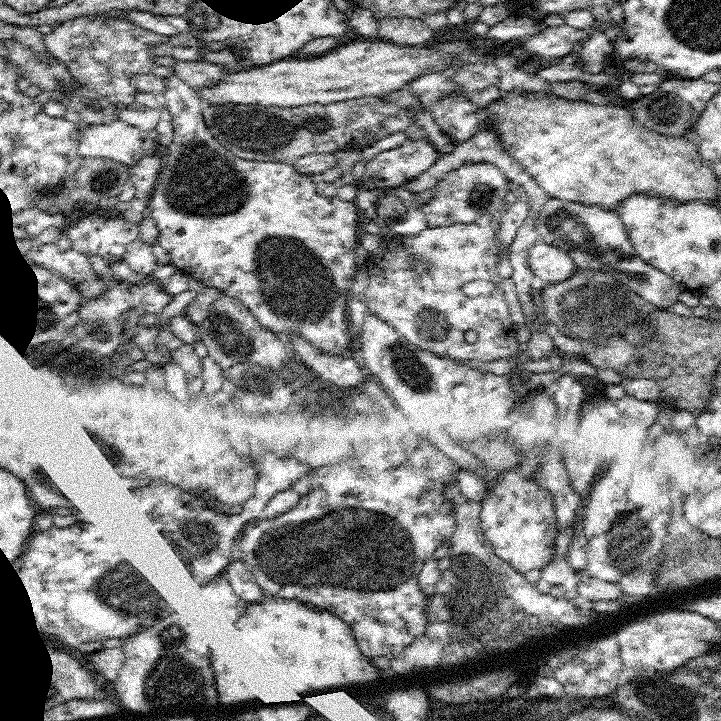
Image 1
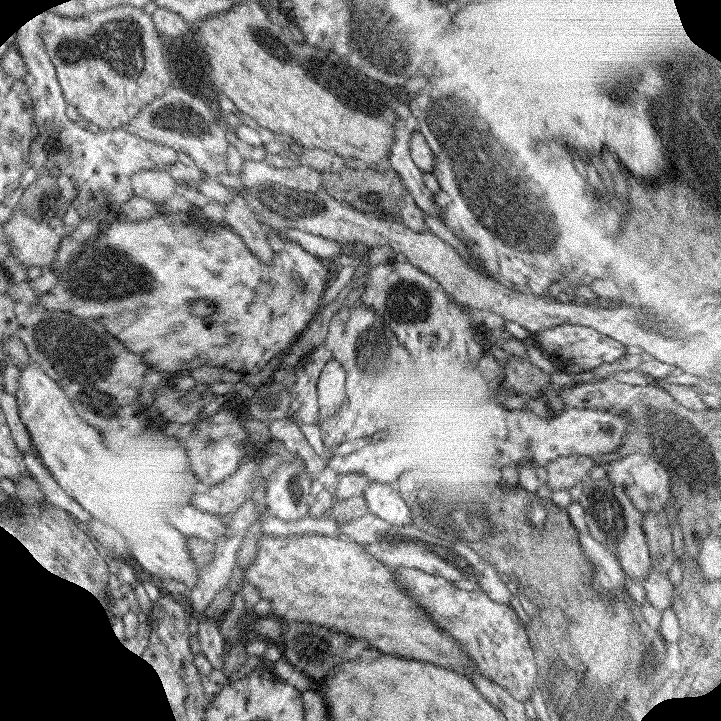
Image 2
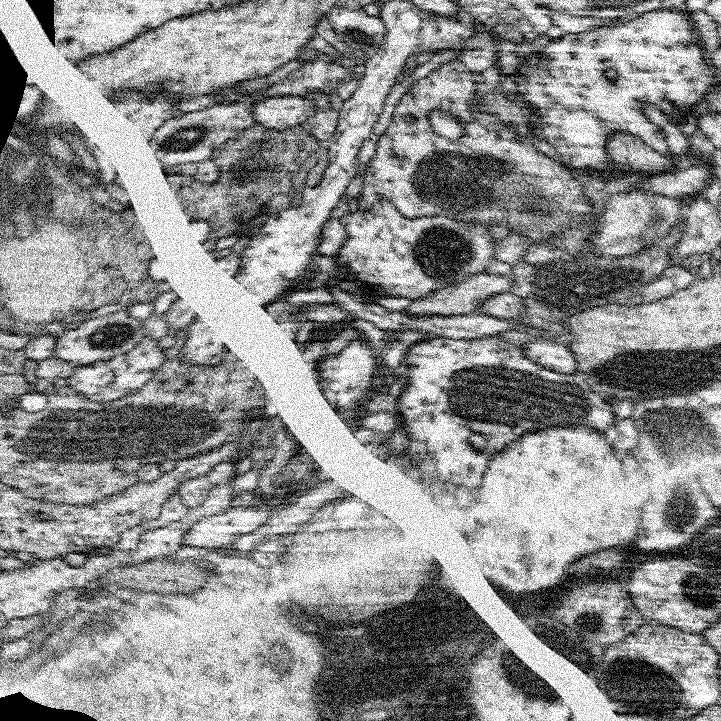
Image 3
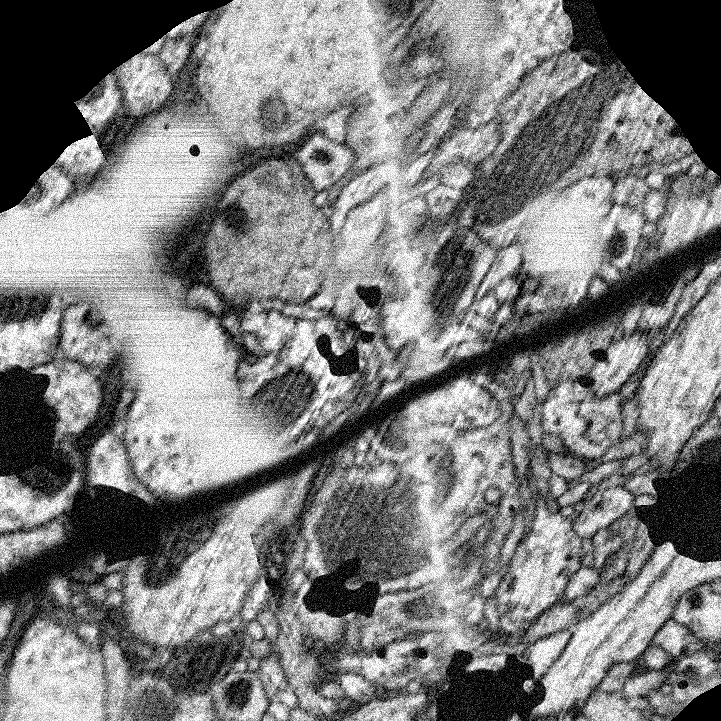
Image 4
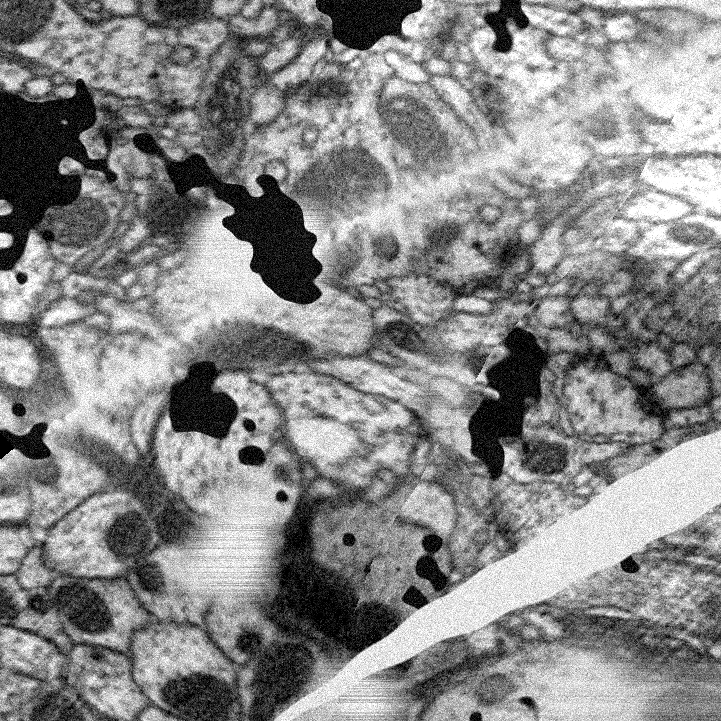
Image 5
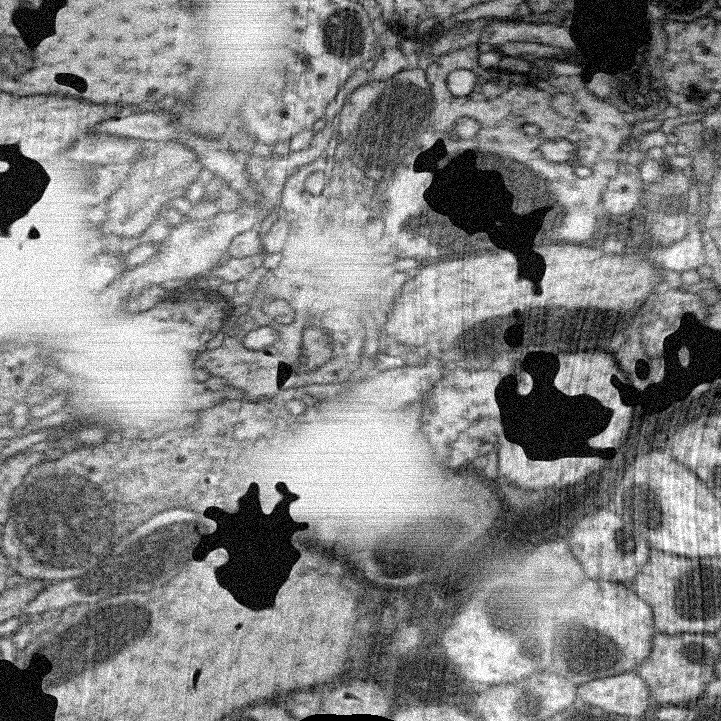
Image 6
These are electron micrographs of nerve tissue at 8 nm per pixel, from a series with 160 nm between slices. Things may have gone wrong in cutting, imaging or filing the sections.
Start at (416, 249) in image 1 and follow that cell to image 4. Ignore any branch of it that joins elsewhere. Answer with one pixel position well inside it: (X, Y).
(372, 532)

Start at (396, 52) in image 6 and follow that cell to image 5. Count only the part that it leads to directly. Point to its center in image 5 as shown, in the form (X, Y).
(459, 100)

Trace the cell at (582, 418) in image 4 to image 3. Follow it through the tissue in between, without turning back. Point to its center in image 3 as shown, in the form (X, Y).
(323, 125)

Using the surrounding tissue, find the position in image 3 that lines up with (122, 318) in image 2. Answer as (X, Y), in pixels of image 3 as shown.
(636, 31)

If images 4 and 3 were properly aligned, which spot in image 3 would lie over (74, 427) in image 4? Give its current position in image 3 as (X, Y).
(669, 559)

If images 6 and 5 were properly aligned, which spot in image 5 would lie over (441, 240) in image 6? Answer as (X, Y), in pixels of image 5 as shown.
(351, 265)

